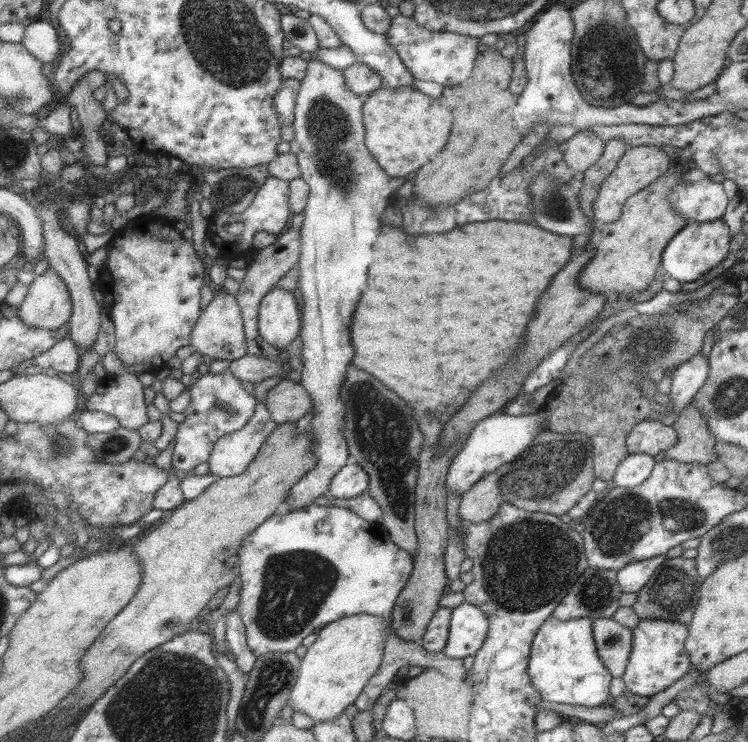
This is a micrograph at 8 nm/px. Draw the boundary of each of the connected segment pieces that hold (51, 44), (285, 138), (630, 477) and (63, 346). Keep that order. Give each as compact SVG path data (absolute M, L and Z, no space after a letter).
M35 19L24 27L20 42L37 60L42 63L55 63L59 59L59 40L57 32L49 23Z
M283 79L275 98L273 98L273 108L277 112L276 116L280 122L281 142L289 143L294 138L292 128L293 114L295 108L295 98L300 88L300 81L294 79Z
M628 452L616 464L611 485L632 487L641 484L650 475L654 463L650 454Z
M65 336L57 341L51 348L41 352L31 360L31 366L38 366L42 369L51 368L55 372L72 374L80 366L81 352L73 341Z

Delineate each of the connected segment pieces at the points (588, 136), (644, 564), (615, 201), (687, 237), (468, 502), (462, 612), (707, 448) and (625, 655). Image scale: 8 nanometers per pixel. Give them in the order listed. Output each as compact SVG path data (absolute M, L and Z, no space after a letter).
M583 130L565 142L562 147L562 157L569 168L583 172L601 156L603 150L603 141L589 130Z
M655 556L649 560L639 560L625 564L616 571L616 582L623 593L637 593L649 581L657 566L663 563L664 556Z
M644 145L643 147L627 148L626 152L618 160L615 168L601 183L597 196L591 203L593 204L593 209L591 209L593 220L610 223L619 218L625 199L657 180L663 173L672 168L672 164L669 157L659 147Z
M721 219L699 223L689 221L671 237L661 253L660 264L665 277L675 278L679 283L683 283L712 275L719 269L719 262L730 254L730 239L728 226Z
M496 471L479 477L463 494L460 494L458 516L478 523L490 519L502 503L500 476Z
M463 602L451 609L450 626L448 629L448 636L443 647L443 654L445 656L461 659L466 656L473 656L478 651L480 644L483 644L483 639L487 636L489 630L489 621L485 614L476 606Z
M691 402L684 406L671 425L677 440L667 450L665 458L682 463L709 463L716 460L714 436L709 432L704 416Z
M597 618L591 622L591 632L599 660L612 677L621 677L631 652L632 630L610 618Z

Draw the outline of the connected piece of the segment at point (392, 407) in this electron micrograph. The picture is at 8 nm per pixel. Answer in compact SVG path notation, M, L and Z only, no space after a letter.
M352 364L347 365L345 376L338 389L337 395L344 406L341 432L347 445L346 464L358 464L367 473L368 485L365 491L382 510L382 520L378 524L387 531L391 542L397 548L413 558L418 545L414 531L414 488L418 475L418 456L424 436L413 418L411 408L401 398L397 398L389 388L379 384L379 380L367 376L367 372L357 370Z

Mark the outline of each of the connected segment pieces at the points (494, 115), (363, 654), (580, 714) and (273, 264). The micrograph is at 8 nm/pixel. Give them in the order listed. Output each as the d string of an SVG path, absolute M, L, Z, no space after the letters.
M490 46L490 49L483 49L474 58L471 74L467 78L469 90L465 90L463 96L459 96L459 86L457 92L455 88L449 88L447 92L443 90L443 96L439 100L443 100L453 114L451 134L443 150L427 164L423 164L413 178L415 184L413 192L417 194L419 200L422 200L421 202L427 202L425 206L435 208L439 206L439 202L441 204L453 202L479 189L484 189L491 178L499 172L509 152L512 152L524 138L515 128L515 120L513 120L513 108L517 96L513 96L508 91L512 61L501 56L497 49Z
M361 613L335 620L319 629L314 643L306 648L303 658L300 658L300 671L287 699L291 710L302 712L313 722L319 722L339 716L346 706L353 704L382 661L384 642L389 633L387 627L390 626L390 622L390 620L383 620L383 616Z
M541 699L535 705L538 710L554 710L563 716L563 718L571 718L595 725L602 725L615 719L616 715L621 714L610 704L588 707L585 705L555 704Z
M290 227L285 228L284 231L285 232L281 232L281 234L277 236L275 244L266 246L267 250L262 248L257 252L253 261L249 264L249 267L247 267L247 269L245 268L245 278L243 282L240 283L238 291L234 296L241 311L247 353L253 356L259 356L259 358L265 358L265 360L275 360L275 358L279 358L281 352L279 348L267 344L267 341L260 338L257 332L256 316L258 315L259 303L261 298L275 286L279 278L298 262L301 250L299 230L293 230L293 228Z

